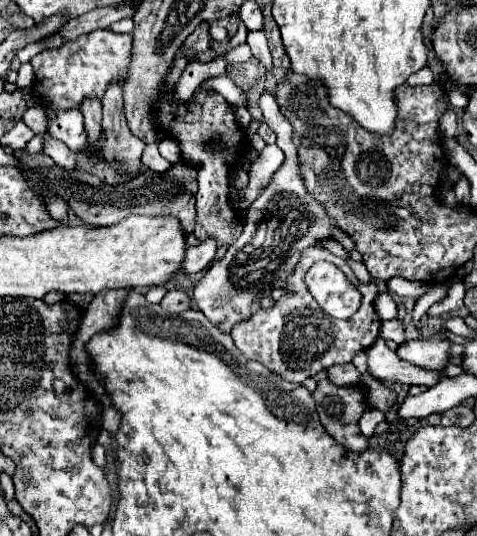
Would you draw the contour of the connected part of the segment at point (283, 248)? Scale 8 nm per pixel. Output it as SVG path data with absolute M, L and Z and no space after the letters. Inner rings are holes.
M263 92L259 98L259 106L263 112L263 122L277 134L277 146L285 152L285 162L249 206L243 234L229 246L225 256L207 270L207 274L197 282L193 290L197 308L207 316L207 320L211 320L227 334L231 332L233 324L249 318L261 308L261 298L265 294L271 296L271 288L275 282L285 282L305 248L321 246L319 240L331 238L331 230L335 228L323 206L313 200L303 186L299 164L295 162L297 150L291 144L293 126L279 112L273 92Z

